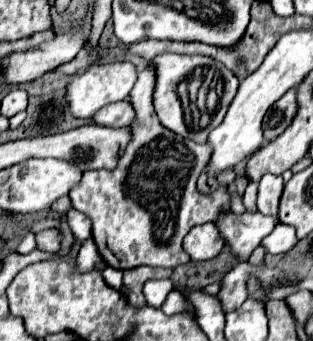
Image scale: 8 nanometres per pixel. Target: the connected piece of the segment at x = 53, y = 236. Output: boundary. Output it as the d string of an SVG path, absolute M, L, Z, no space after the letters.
M60 228L42 230L36 234L36 242L38 242L38 250L56 254L60 250L60 244L62 244L62 232L60 232Z

